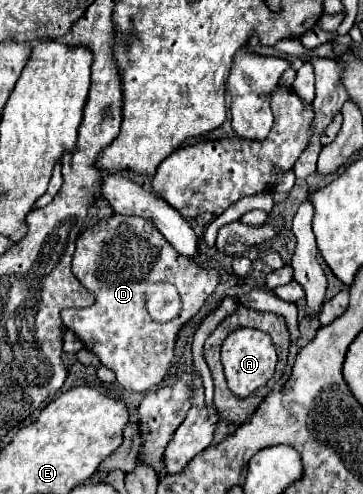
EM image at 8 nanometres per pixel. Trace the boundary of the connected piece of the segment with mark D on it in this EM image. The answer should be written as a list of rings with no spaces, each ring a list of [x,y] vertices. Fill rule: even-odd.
[[[118,214],[100,220],[96,226],[78,236],[72,272],[78,282],[96,296],[96,302],[84,310],[62,310],[64,326],[98,356],[102,366],[116,374],[116,382],[122,388],[142,394],[164,380],[174,358],[178,330],[200,310],[220,282],[218,270],[204,268],[194,258],[178,254],[150,220]],[[160,276],[180,288],[178,294],[182,300],[180,314],[162,324],[150,318],[144,302],[146,286]]]

